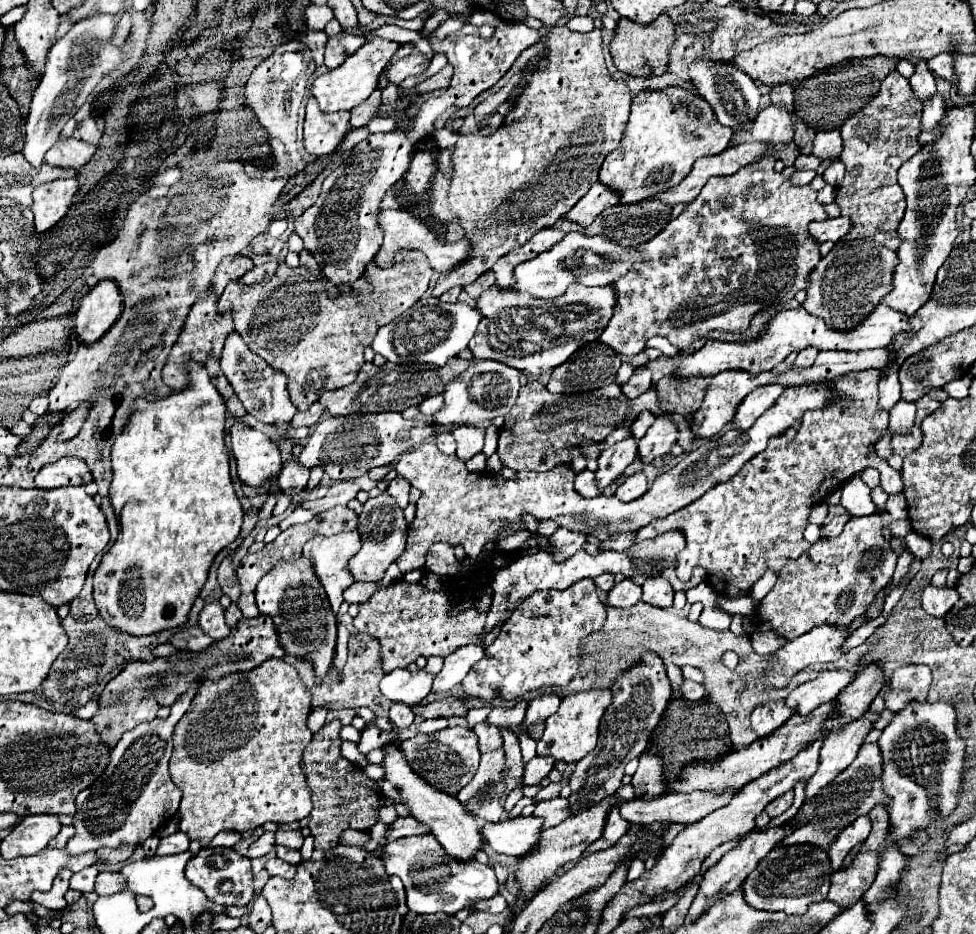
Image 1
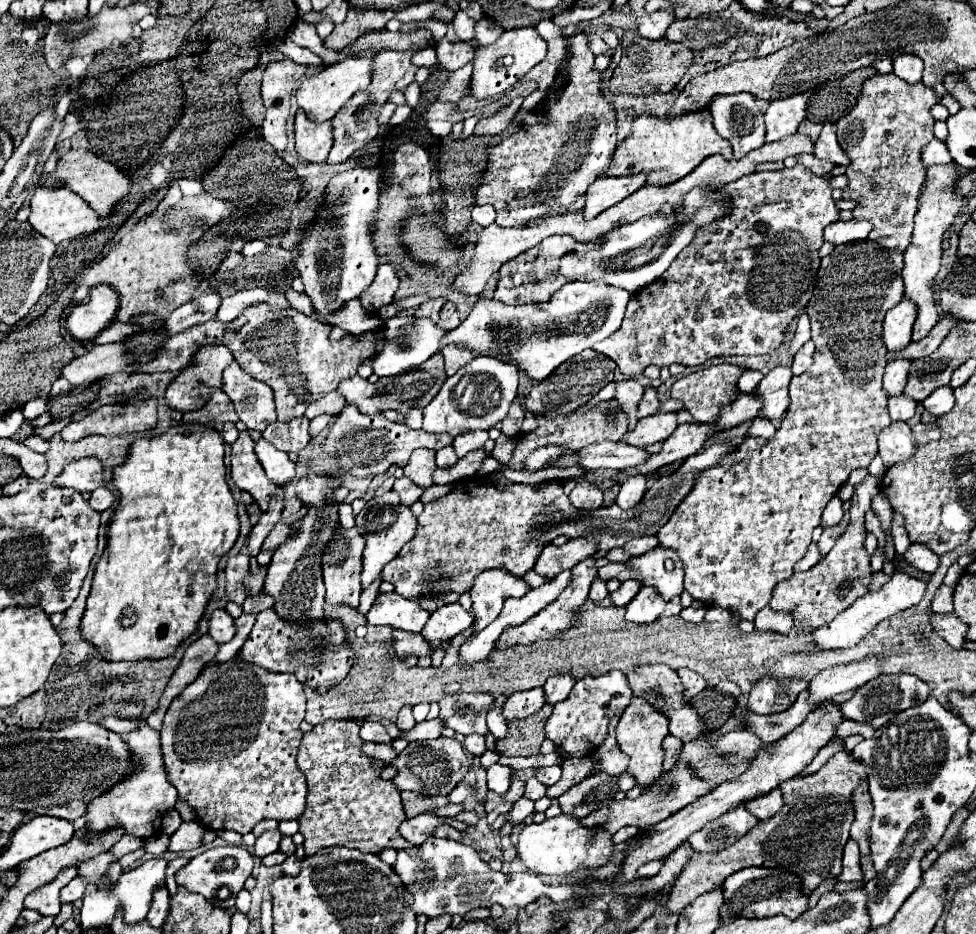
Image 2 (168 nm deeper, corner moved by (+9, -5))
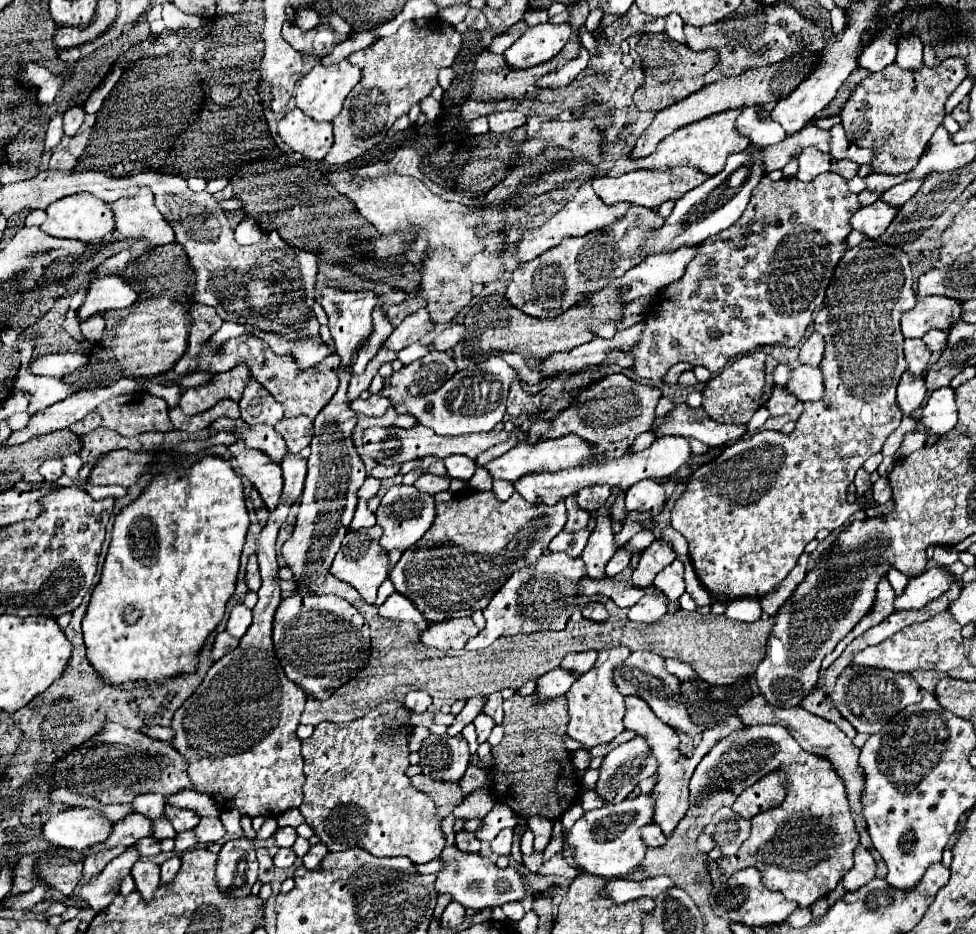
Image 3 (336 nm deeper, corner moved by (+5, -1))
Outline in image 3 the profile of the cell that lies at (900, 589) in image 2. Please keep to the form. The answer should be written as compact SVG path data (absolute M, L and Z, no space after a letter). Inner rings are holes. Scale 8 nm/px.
M931 568L923 572L921 576L909 578L909 584L905 586L903 594L895 594L895 610L917 610L923 608L929 600L941 596L945 588L955 580L951 572L945 572L943 568Z

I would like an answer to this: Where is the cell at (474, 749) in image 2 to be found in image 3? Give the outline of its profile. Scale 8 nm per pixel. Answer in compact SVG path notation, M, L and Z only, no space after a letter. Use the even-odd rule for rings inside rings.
M479 714L479 716L473 720L473 724L475 724L475 730L477 730L477 742L479 742L479 744L483 744L483 742L487 740L489 732L493 730L495 722L493 722L489 716L485 716L485 714Z

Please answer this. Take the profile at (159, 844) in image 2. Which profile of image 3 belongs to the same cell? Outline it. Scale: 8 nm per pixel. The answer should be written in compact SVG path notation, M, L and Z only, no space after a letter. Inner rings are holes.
M191 830L181 832L181 834L175 836L175 852L177 852L177 854L181 854L181 852L193 848L195 844L197 844L197 842L193 840L193 832L191 832Z

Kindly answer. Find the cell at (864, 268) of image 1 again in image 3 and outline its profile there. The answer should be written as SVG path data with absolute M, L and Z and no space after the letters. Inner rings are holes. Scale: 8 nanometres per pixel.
M871 246L871 248L849 248L843 258L839 260L835 274L833 274L833 282L829 284L827 292L825 292L825 302L823 308L815 314L815 330L825 338L825 354L821 360L821 372L823 372L823 384L825 384L825 394L821 400L817 402L805 402L803 406L803 414L797 418L795 422L795 430L791 434L781 434L781 432L757 432L751 438L741 438L735 444L727 446L715 460L699 466L689 482L685 484L685 492L683 496L675 502L673 510L671 510L671 526L681 532L689 544L689 556L691 562L695 566L695 574L701 580L701 584L707 588L707 592L717 600L717 602L729 602L735 598L763 598L769 592L773 592L781 580L785 580L785 576L793 570L793 566L797 564L797 558L803 554L805 544L811 542L815 538L815 534L823 528L827 530L835 530L841 528L845 524L845 520L853 514L853 504L847 502L847 486L853 480L855 472L863 466L863 462L881 452L881 446L885 442L885 438L899 426L903 412L895 400L895 388L899 384L901 374L905 372L905 358L903 358L903 334L901 334L901 314L907 312L909 308L913 308L913 304L917 304L917 294L911 286L911 266L909 266L909 258L903 250L895 248L895 246Z

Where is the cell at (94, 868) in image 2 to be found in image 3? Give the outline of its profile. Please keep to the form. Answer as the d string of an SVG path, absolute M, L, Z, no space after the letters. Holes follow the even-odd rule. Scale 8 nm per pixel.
M141 838L137 840L137 844L133 844L139 852L139 858L149 858L149 856L157 856L161 850L159 850L159 840L153 840L153 838Z

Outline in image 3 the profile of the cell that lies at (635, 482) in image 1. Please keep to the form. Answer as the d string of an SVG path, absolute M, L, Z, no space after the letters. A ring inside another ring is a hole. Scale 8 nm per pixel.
M641 480L633 484L625 494L627 510L645 510L657 516L665 506L665 490L655 480Z

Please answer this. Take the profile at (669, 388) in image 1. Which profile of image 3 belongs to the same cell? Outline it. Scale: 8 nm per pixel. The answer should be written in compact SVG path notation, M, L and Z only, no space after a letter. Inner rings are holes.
M745 354L739 360L731 362L723 372L719 372L715 378L711 378L703 390L703 408L709 414L711 420L717 420L721 424L747 424L757 408L761 406L761 396L765 390L765 354Z

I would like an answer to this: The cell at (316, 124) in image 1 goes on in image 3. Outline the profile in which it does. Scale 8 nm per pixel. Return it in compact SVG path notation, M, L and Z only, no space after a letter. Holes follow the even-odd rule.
M293 108L279 122L279 136L291 150L301 152L303 158L323 160L333 146L331 122L315 122L299 108Z

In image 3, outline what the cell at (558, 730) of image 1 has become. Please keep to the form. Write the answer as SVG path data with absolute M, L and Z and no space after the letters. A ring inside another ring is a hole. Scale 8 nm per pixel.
M625 646L613 648L599 652L599 658L595 666L581 678L575 680L575 684L569 688L565 694L567 700L567 714L569 714L569 724L567 724L567 736L577 740L583 750L591 750L599 744L611 742L617 734L621 734L623 728L623 716L625 716L625 696L617 690L613 684L613 672L619 664L627 660L631 652Z

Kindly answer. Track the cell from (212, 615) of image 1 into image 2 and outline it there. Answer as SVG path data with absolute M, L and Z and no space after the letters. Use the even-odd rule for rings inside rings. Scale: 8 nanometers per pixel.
M215 610L209 620L209 636L217 644L225 644L235 636L235 620L227 614L227 610Z

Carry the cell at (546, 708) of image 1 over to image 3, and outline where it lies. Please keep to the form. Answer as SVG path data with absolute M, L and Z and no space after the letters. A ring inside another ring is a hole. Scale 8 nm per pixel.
M577 652L577 654L569 654L563 658L561 668L575 672L577 676L583 676L585 672L589 672L593 668L597 660L597 652Z

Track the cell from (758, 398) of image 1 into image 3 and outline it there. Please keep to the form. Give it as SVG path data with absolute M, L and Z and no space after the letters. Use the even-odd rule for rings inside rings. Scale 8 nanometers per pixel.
M797 366L789 372L789 382L785 384L785 390L795 396L799 402L807 400L819 400L823 392L821 384L821 368L809 368L809 366Z

